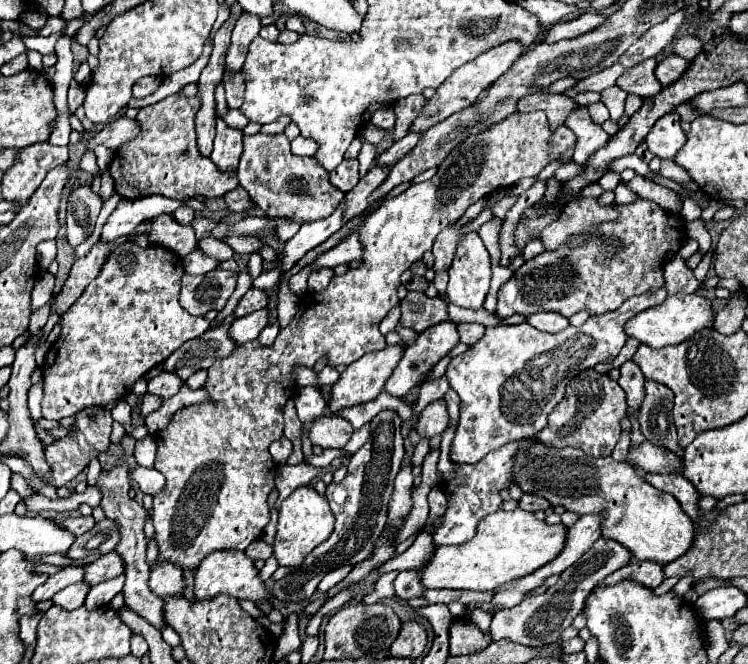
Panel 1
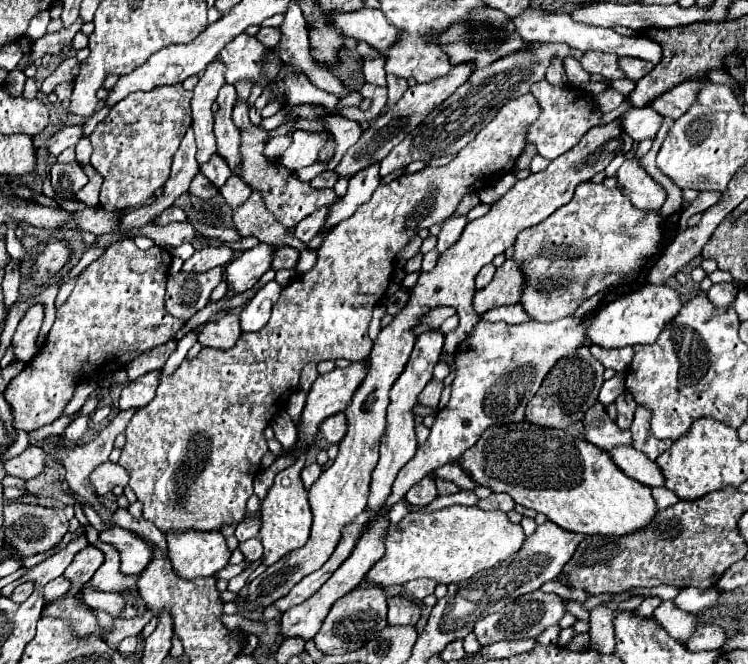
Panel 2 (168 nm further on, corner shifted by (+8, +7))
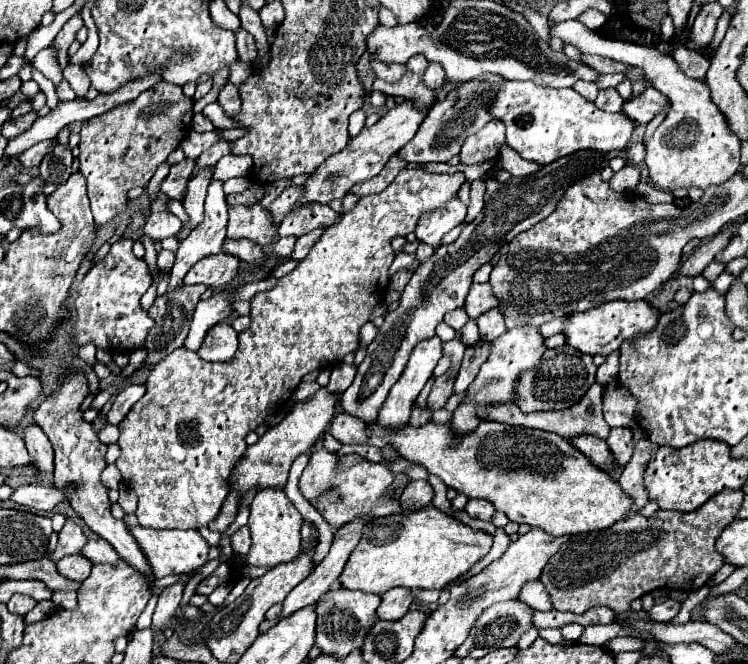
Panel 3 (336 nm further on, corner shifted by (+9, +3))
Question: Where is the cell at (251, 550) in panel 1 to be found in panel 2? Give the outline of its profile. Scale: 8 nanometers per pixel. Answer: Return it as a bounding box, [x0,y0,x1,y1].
[239,537,263,563]

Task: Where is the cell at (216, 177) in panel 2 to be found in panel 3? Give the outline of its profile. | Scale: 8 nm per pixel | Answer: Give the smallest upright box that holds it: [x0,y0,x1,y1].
[168,181,228,291]

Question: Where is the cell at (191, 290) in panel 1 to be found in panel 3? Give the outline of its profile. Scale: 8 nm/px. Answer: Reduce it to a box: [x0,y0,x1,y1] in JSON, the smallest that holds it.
[144,285,204,367]

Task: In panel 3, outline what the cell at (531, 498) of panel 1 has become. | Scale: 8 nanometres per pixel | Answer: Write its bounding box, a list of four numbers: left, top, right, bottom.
[464,499,494,521]

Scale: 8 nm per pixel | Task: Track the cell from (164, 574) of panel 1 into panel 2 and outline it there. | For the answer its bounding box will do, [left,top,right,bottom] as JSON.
[99,527,153,577]

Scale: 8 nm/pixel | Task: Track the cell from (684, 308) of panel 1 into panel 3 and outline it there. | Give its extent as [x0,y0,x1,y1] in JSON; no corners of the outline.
[562,301,658,355]

